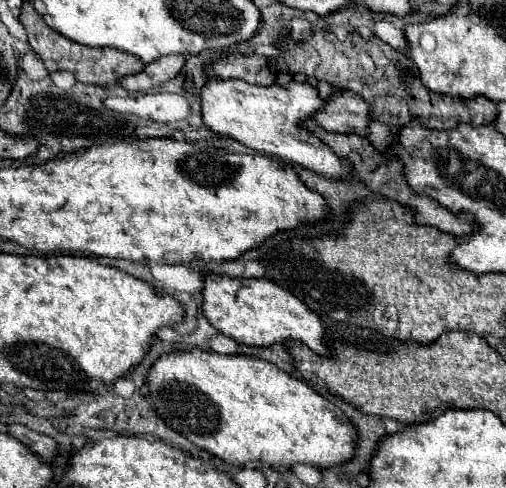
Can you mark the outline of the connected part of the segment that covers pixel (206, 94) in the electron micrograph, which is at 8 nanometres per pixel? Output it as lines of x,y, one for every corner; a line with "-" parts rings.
211,78
201,90
201,118
203,126
219,138
231,138
239,144
263,152
267,156
277,156
289,160
307,170
329,178
349,176
349,162
339,160
319,138
311,136
307,130
299,130
297,122
313,116
323,100
317,88
309,82
291,82
287,86
255,86
245,80
217,80

